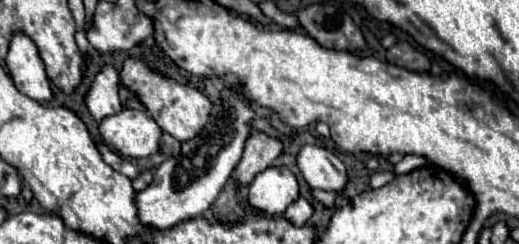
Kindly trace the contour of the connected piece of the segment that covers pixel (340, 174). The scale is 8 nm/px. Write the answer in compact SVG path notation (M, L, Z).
M306 145L298 153L298 167L312 189L342 193L348 185L346 165L328 149Z

